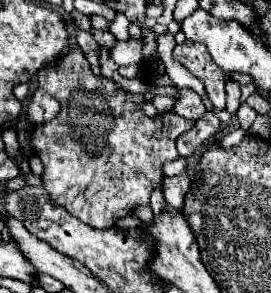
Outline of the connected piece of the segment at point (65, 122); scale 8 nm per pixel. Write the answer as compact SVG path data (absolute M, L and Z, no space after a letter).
M78 49L78 59L68 61L66 55L58 57L54 63L44 65L38 71L40 87L60 101L60 113L54 123L42 123L32 127L30 143L32 151L44 163L44 173L40 175L42 187L48 191L50 199L56 205L62 205L68 213L78 217L82 223L106 229L118 217L128 215L136 205L148 205L152 189L162 181L162 165L178 159L176 137L188 131L194 121L176 123L176 133L164 133L164 123L160 117L150 119L144 115L142 107L146 105L142 95L132 95L124 91L116 81L94 75L88 59Z

